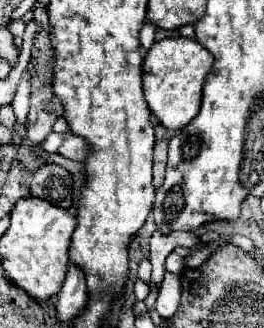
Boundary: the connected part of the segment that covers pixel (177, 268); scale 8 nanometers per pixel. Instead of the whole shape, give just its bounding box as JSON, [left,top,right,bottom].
[165,252,184,273]

